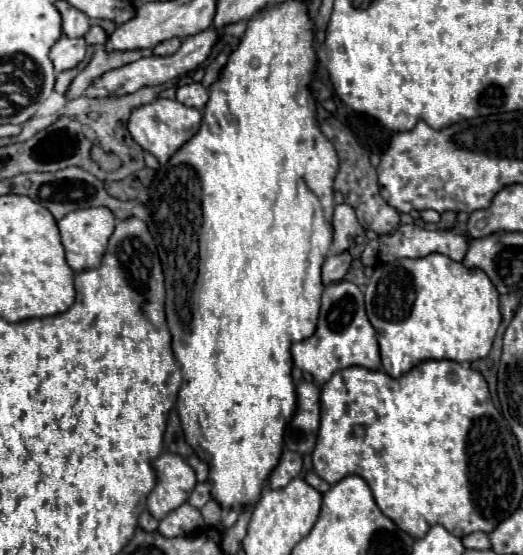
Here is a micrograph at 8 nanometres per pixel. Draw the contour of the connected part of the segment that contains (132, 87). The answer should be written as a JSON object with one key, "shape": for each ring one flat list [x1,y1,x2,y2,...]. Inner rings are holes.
{"shape":[[208,28,200,34,194,34,194,36,188,36,182,40,182,46,176,54,172,56,166,56,166,58,158,58,158,56,150,56,150,58,142,58,142,60,136,60,132,64,126,64,122,68,116,68,112,72,106,72,104,76,100,76,94,86,102,86,110,92,116,92,118,96,124,96,124,94,132,94,144,86,156,86,156,84,164,84,176,76,182,76,186,72,192,72,196,70,212,52,212,48,216,46,216,42,220,40,220,34,216,28]]}

